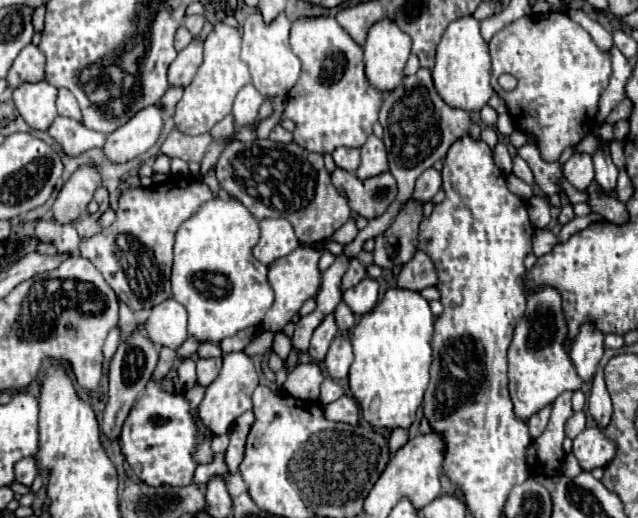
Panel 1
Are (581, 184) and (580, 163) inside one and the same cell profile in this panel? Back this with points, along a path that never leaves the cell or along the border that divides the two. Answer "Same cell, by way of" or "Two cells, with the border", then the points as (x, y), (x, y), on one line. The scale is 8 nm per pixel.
Same cell, by way of (578, 178)

